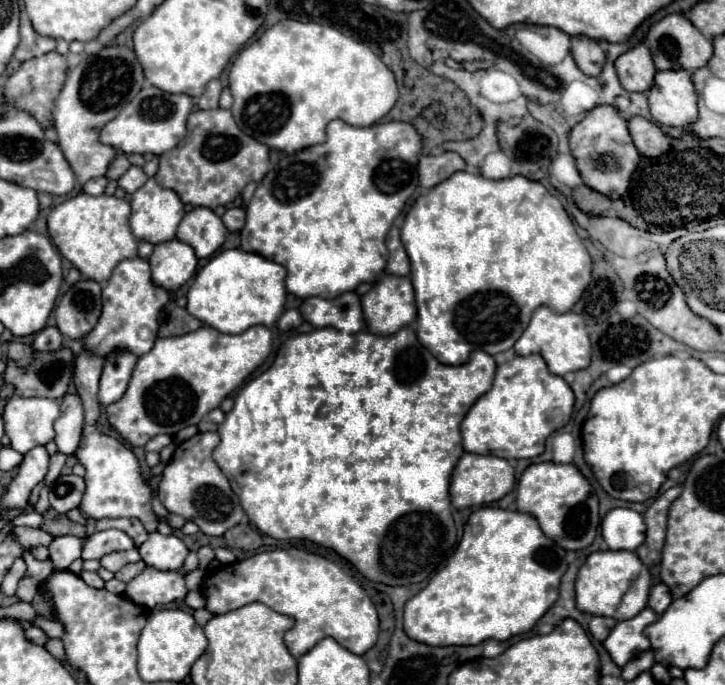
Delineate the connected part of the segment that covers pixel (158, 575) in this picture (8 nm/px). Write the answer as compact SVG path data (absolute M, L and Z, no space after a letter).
M145 567L143 573L139 573L133 581L129 581L125 589L125 597L147 609L179 601L185 595L187 585L179 571L157 571L153 567Z

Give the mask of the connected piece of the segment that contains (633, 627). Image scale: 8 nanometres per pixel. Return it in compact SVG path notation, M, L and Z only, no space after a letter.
M645 607L639 615L627 621L619 621L611 635L605 639L605 649L613 657L613 661L623 667L629 659L633 659L637 653L649 649L649 639L643 635L643 629L651 623L655 623L659 615Z

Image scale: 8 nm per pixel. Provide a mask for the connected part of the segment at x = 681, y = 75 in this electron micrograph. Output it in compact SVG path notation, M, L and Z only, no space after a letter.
M667 69L657 71L653 79L653 87L647 91L649 95L649 111L651 117L669 127L685 127L695 121L697 103L695 103L695 87L691 83L691 73L685 69Z

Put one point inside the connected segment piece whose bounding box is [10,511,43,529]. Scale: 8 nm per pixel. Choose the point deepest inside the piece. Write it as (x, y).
(33, 519)

